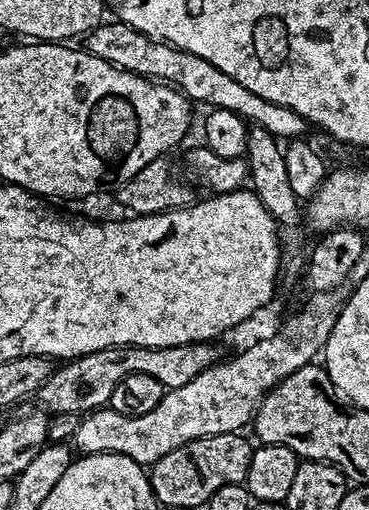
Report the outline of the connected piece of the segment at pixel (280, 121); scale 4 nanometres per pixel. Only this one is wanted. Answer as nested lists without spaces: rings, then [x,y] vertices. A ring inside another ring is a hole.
[[[102,21],[86,36],[86,49],[94,57],[106,61],[112,67],[121,67],[140,75],[144,79],[154,79],[169,84],[177,91],[183,91],[193,104],[209,103],[212,109],[226,109],[249,121],[253,126],[266,129],[278,141],[291,141],[307,136],[310,125],[294,109],[286,109],[286,105],[274,105],[274,101],[266,101],[266,97],[258,97],[258,93],[250,93],[246,85],[238,85],[234,77],[222,73],[210,61],[198,57],[189,51],[172,47],[166,42],[152,39],[149,35],[138,33],[130,25],[119,21]]]

